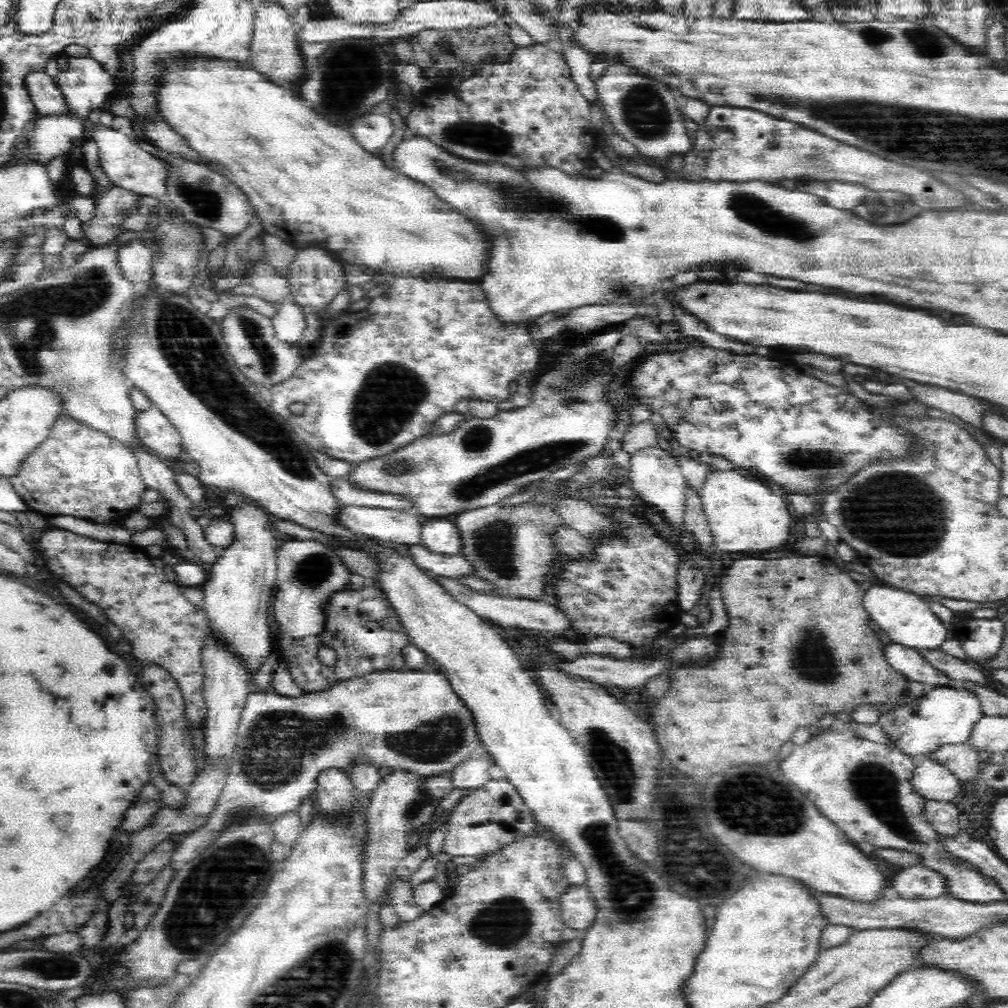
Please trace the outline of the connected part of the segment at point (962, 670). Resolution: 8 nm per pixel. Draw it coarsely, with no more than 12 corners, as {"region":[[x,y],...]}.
{"region":[[938,648],[920,654],[954,682],[973,680],[984,685],[984,675],[972,664]]}

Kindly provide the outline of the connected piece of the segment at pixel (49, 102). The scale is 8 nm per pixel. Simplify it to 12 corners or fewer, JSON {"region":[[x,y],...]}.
{"region":[[44,71],[25,75],[39,115],[58,114],[64,99]]}

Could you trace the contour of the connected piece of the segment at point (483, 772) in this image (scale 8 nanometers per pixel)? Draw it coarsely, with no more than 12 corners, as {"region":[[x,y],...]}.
{"region":[[470,759],[447,776],[452,788],[468,791],[490,778],[492,761]]}

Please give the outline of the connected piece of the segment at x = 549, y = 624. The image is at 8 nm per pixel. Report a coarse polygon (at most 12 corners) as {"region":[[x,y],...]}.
{"region":[[440,584],[480,618],[544,632],[572,628],[556,604]]}

